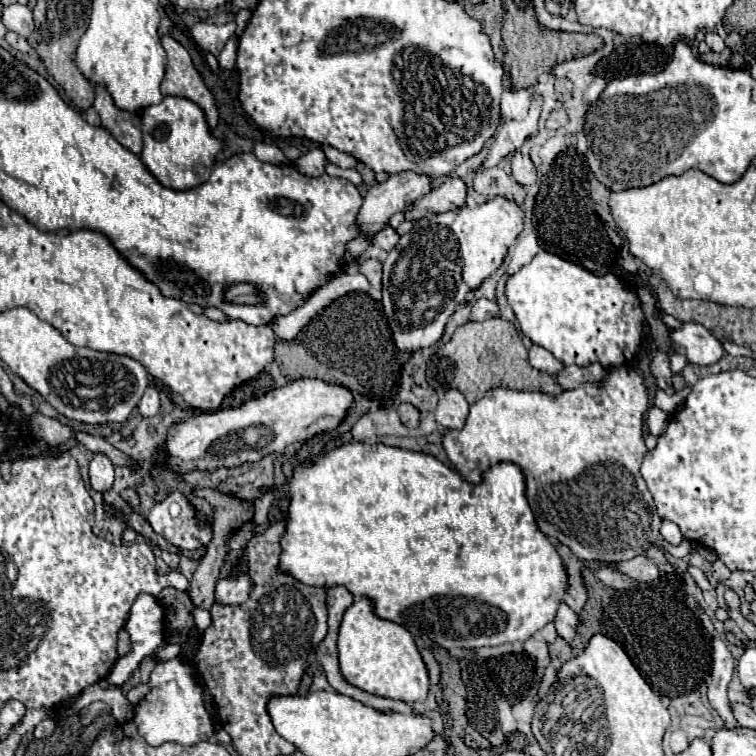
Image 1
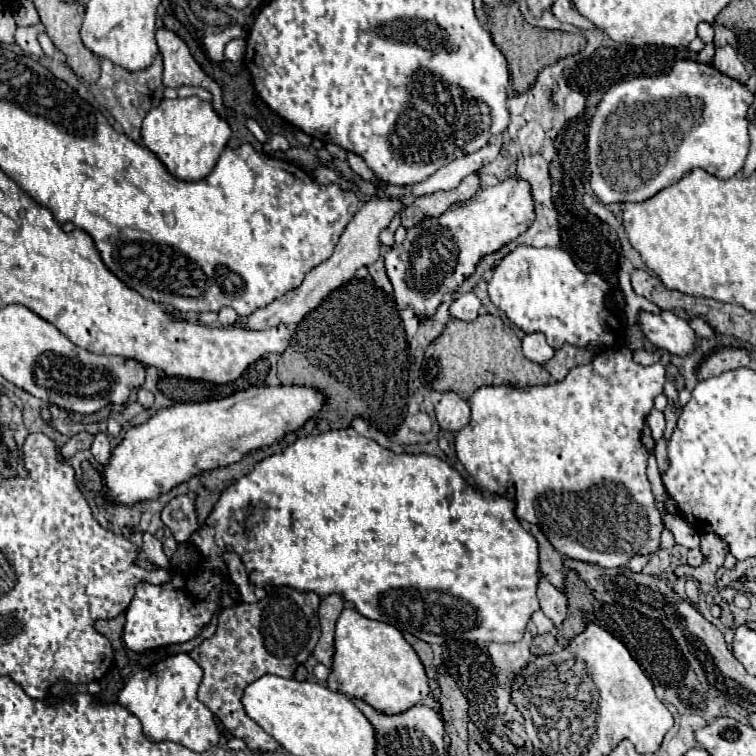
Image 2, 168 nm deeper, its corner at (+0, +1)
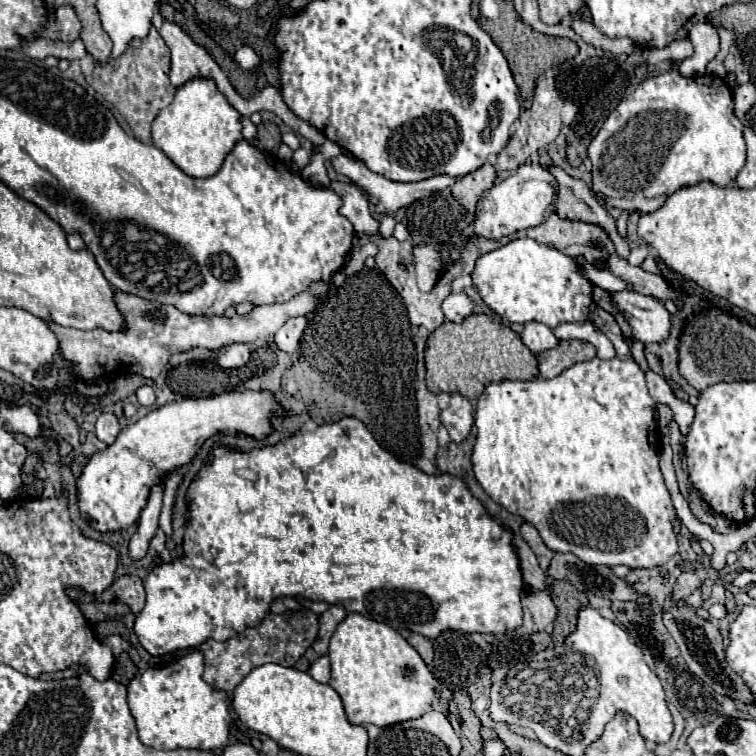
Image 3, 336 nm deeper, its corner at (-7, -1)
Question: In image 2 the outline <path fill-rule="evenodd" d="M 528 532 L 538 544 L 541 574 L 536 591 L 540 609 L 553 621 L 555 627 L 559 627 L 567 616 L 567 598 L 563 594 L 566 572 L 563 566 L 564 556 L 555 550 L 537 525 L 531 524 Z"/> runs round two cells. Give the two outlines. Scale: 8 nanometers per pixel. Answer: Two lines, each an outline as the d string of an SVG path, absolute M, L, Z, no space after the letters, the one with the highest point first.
M531 524L529 528L530 534L535 538L538 544L539 570L544 578L555 586L557 590L564 590L565 572L563 566L564 556L555 550L552 544L549 543L546 536L535 524Z
M541 574L539 575L536 591L541 611L553 621L555 627L559 627L567 616L567 598L565 598L565 594L552 586L547 578L544 578Z

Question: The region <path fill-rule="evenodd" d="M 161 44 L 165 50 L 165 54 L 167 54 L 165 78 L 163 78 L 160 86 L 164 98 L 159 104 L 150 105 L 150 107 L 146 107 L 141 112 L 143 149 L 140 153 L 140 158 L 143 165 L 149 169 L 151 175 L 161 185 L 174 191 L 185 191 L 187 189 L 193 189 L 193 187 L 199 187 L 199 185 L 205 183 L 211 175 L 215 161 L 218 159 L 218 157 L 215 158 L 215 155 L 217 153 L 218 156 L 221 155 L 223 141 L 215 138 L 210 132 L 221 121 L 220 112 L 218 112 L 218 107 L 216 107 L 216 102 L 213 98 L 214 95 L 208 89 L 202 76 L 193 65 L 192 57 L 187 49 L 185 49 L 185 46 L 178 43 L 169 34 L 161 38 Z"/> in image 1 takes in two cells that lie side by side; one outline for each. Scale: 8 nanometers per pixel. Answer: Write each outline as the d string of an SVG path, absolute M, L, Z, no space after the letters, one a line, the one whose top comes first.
M169 34L161 38L161 44L167 54L167 68L160 90L164 96L184 97L193 101L203 110L209 130L214 130L220 122L220 112L212 92L199 74L191 56L184 45L178 43Z
M164 96L159 104L146 107L141 114L143 149L140 158L151 175L174 191L193 189L205 183L218 159L215 155L221 155L223 141L210 132L203 110L184 97Z

